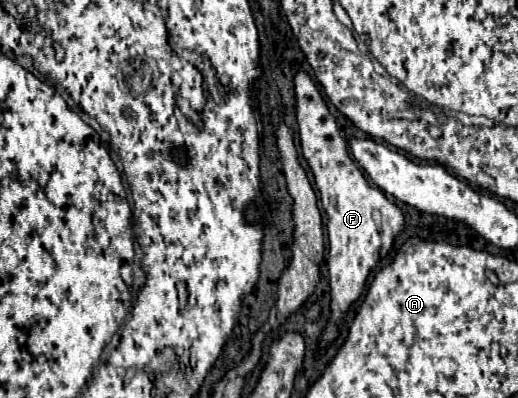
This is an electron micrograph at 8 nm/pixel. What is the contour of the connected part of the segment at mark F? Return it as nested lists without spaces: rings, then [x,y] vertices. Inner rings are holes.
[[[295,72],[295,102],[301,152],[307,160],[315,186],[321,194],[321,204],[327,214],[327,240],[329,240],[329,284],[331,284],[331,320],[323,332],[321,344],[329,344],[337,336],[337,324],[343,318],[351,302],[355,302],[363,288],[371,268],[391,250],[397,234],[403,230],[403,212],[385,198],[385,194],[369,186],[363,172],[357,168],[349,154],[349,146],[341,136],[335,118],[319,94],[315,82],[307,72]],[[375,214],[375,216],[373,216]]]

